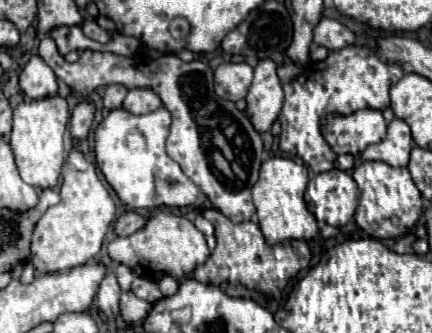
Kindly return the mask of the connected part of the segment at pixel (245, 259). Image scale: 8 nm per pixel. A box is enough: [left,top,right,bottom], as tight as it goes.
[193,209,311,313]

